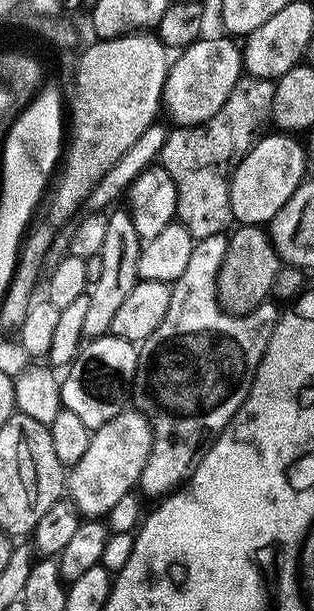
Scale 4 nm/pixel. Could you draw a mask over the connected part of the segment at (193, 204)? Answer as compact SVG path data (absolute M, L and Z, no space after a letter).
M242 75L233 86L229 98L225 98L225 106L200 124L188 124L175 126L168 131L165 138L165 146L161 146L158 163L173 178L173 186L177 190L177 206L175 214L178 223L189 230L189 234L195 239L209 238L218 232L226 233L232 227L231 214L231 176L235 173L236 166L243 161L245 154L260 139L262 130L266 124L272 123L271 111L273 110L273 94L275 93L275 81L263 80L260 76Z

